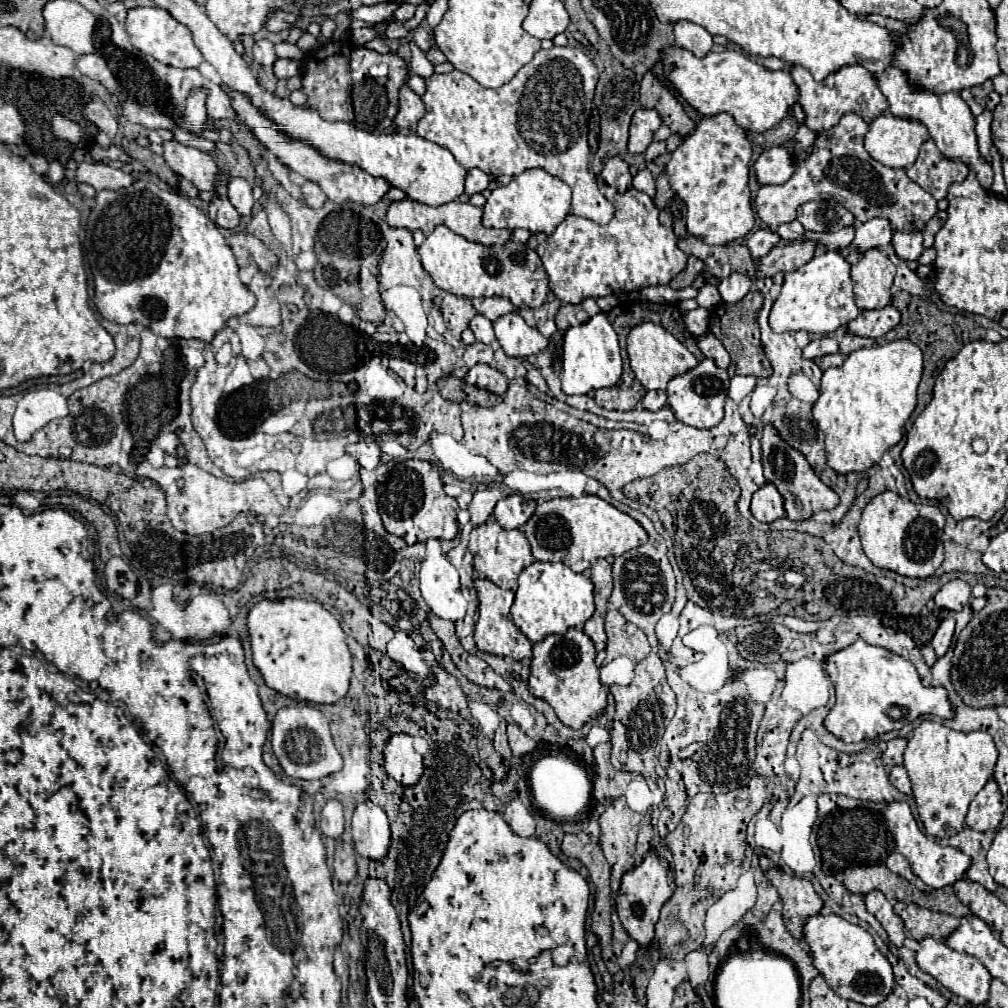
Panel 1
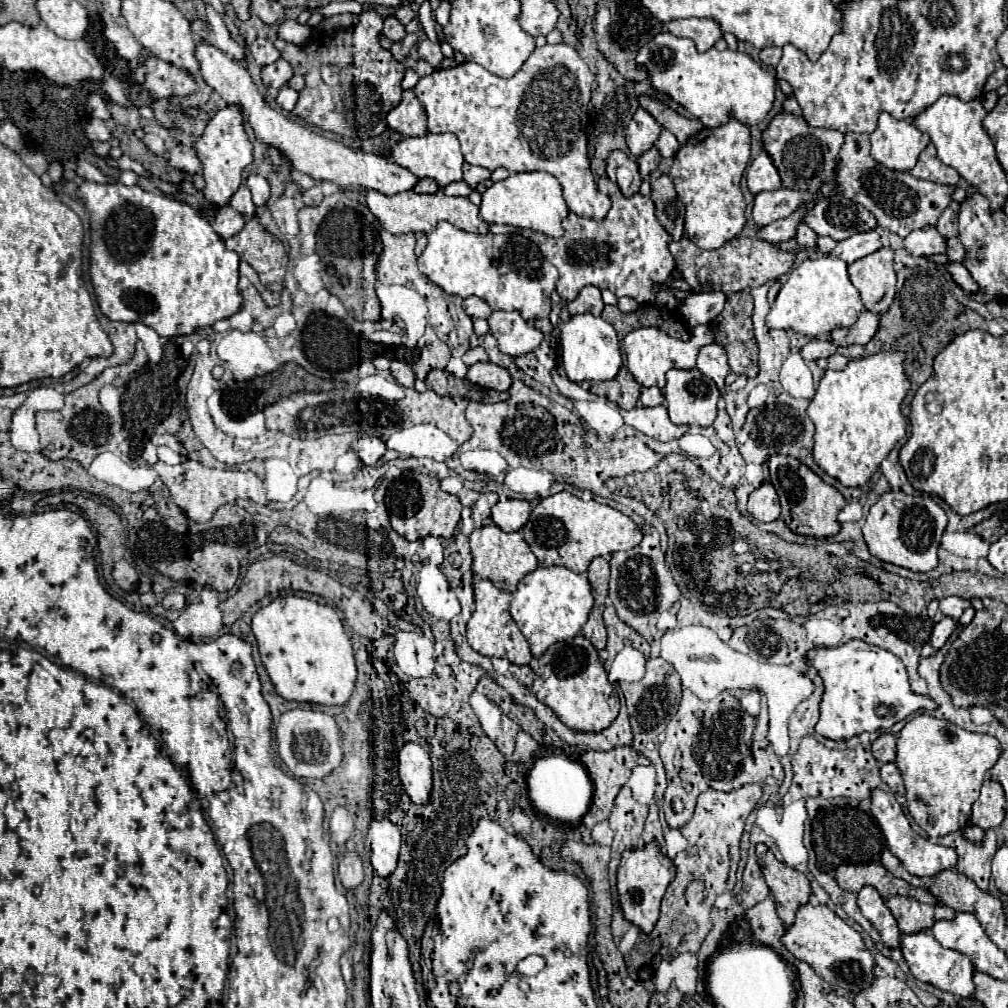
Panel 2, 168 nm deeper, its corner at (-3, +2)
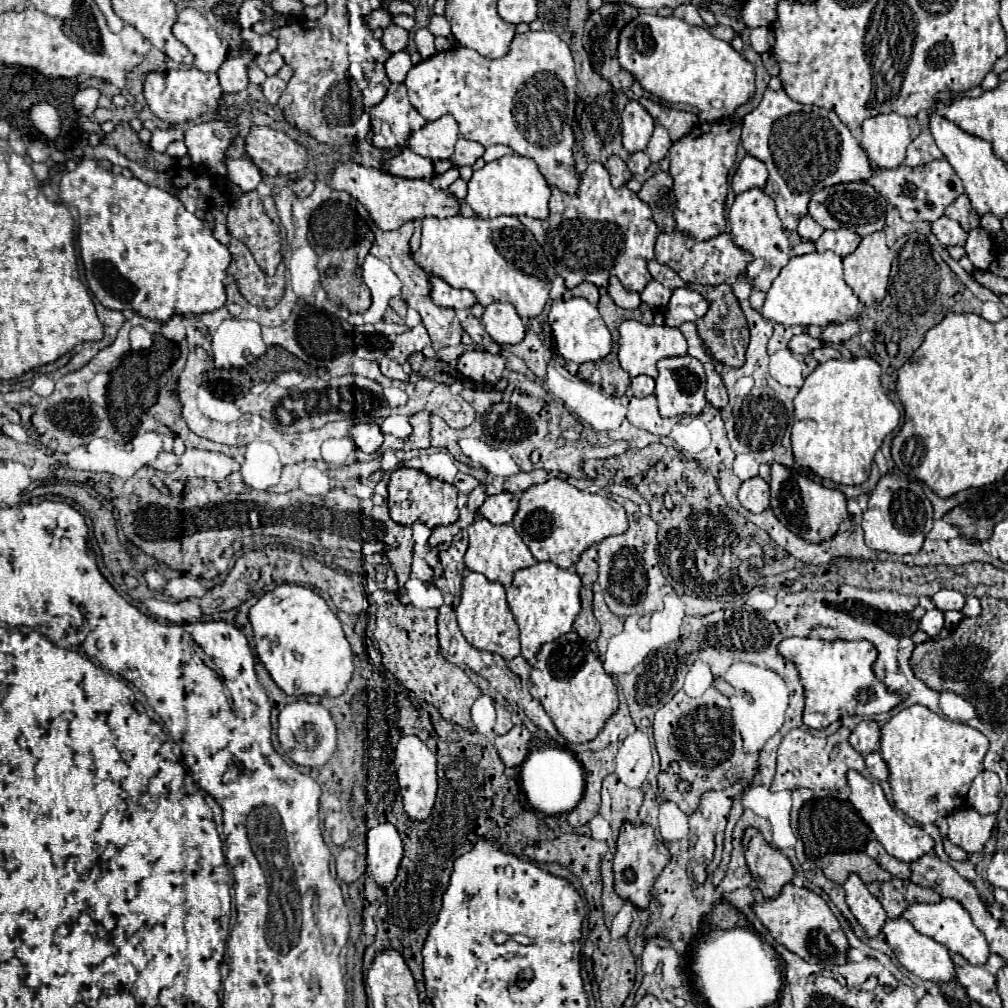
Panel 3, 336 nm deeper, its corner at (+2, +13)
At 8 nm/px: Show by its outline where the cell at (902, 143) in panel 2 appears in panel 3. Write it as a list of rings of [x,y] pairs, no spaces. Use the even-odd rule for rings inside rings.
[[[896,112],[878,114],[862,124],[862,148],[872,164],[880,168],[898,168],[904,162],[908,144],[920,134],[916,118],[904,118]]]

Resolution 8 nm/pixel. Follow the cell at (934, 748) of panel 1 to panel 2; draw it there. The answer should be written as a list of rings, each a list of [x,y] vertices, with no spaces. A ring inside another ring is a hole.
[[[927,713],[913,717],[897,735],[897,757],[895,757],[895,765],[899,767],[905,783],[905,799],[907,799],[909,815],[931,839],[943,837],[953,831],[961,831],[971,819],[971,805],[979,797],[979,789],[985,781],[985,773],[997,763],[999,755],[1001,755],[1001,745],[991,735],[965,731],[949,721],[937,719]]]

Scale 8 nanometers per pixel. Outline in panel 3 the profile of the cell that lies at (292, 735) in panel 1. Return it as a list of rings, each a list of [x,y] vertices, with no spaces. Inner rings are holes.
[[[302,700],[286,704],[278,716],[276,734],[282,750],[288,754],[288,758],[294,764],[300,766],[310,766],[310,768],[322,766],[330,760],[330,756],[336,750],[336,726],[330,712],[322,704],[310,704]]]

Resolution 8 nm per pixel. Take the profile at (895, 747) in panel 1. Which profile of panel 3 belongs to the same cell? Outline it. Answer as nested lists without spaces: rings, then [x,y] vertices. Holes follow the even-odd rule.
[[[862,720],[850,734],[850,744],[860,754],[870,754],[880,748],[880,724],[874,720]]]

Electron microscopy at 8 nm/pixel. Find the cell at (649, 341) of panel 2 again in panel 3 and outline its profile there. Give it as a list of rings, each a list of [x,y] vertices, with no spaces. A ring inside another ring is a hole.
[[[626,320],[620,324],[620,350],[618,350],[618,360],[620,366],[634,378],[640,374],[652,376],[656,378],[658,370],[656,370],[656,362],[662,358],[670,358],[670,356],[684,356],[688,350],[688,344],[682,336],[682,332],[678,328],[670,328],[670,326],[646,326],[642,322],[636,320]]]

